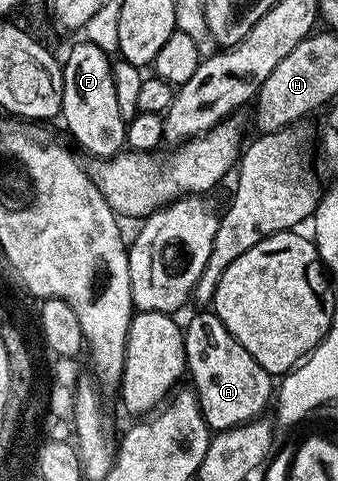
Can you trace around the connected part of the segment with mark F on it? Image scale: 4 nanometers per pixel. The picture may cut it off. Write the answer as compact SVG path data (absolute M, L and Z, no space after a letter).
M78 40L64 57L60 122L66 125L67 132L74 137L73 145L79 151L87 150L91 159L112 158L115 154L122 153L126 146L127 119L120 116L120 104L116 100L112 58L96 44Z

